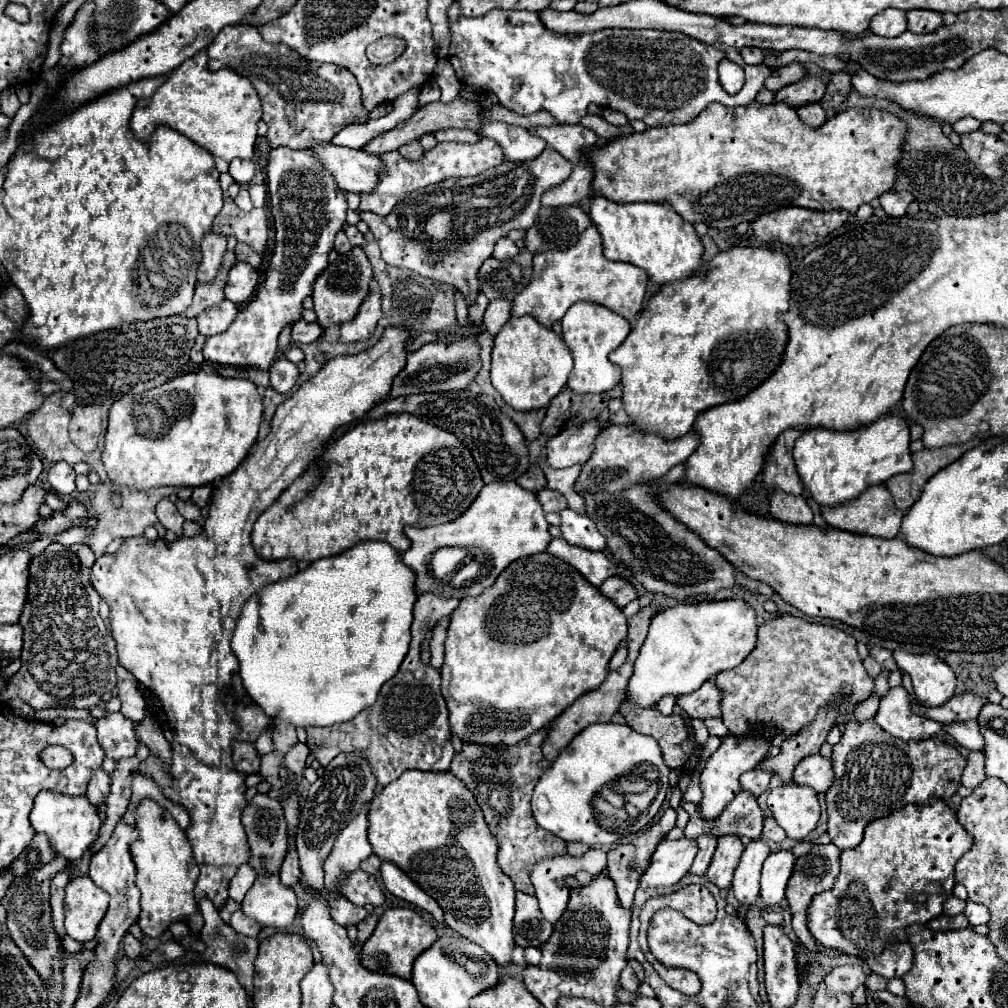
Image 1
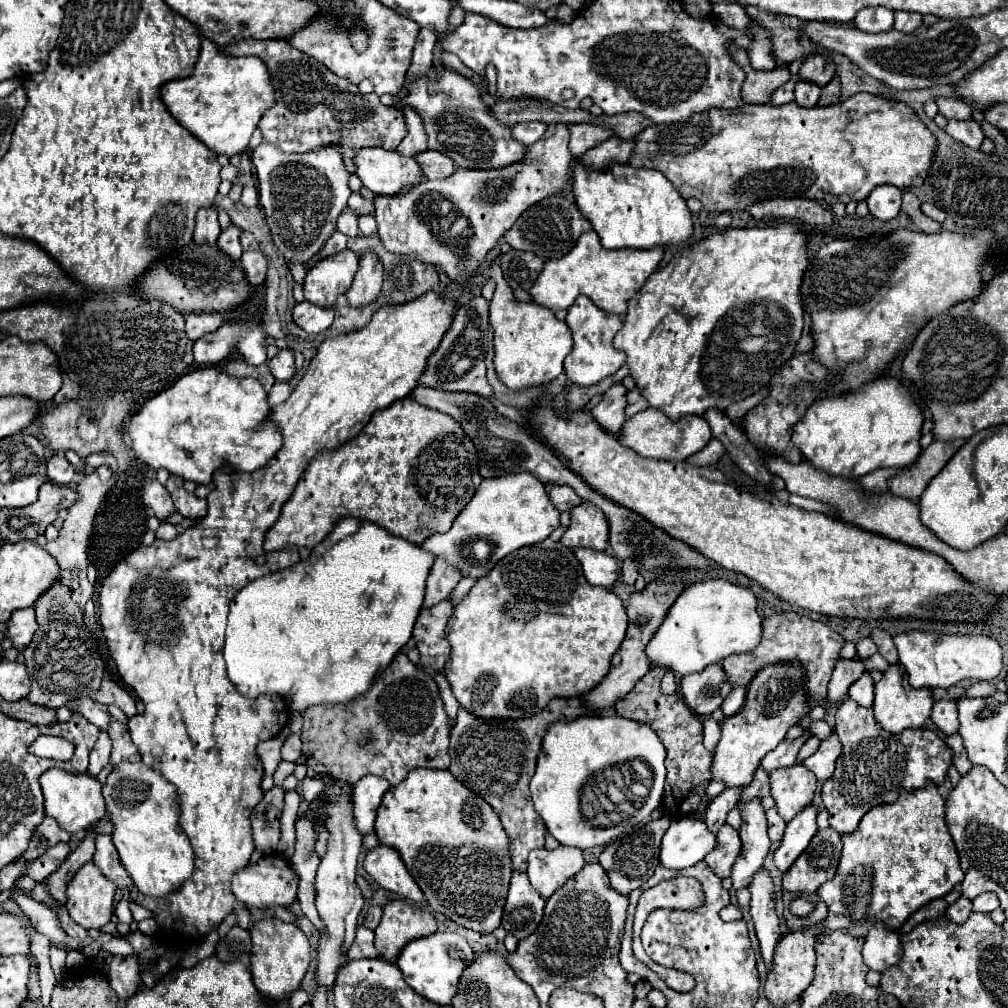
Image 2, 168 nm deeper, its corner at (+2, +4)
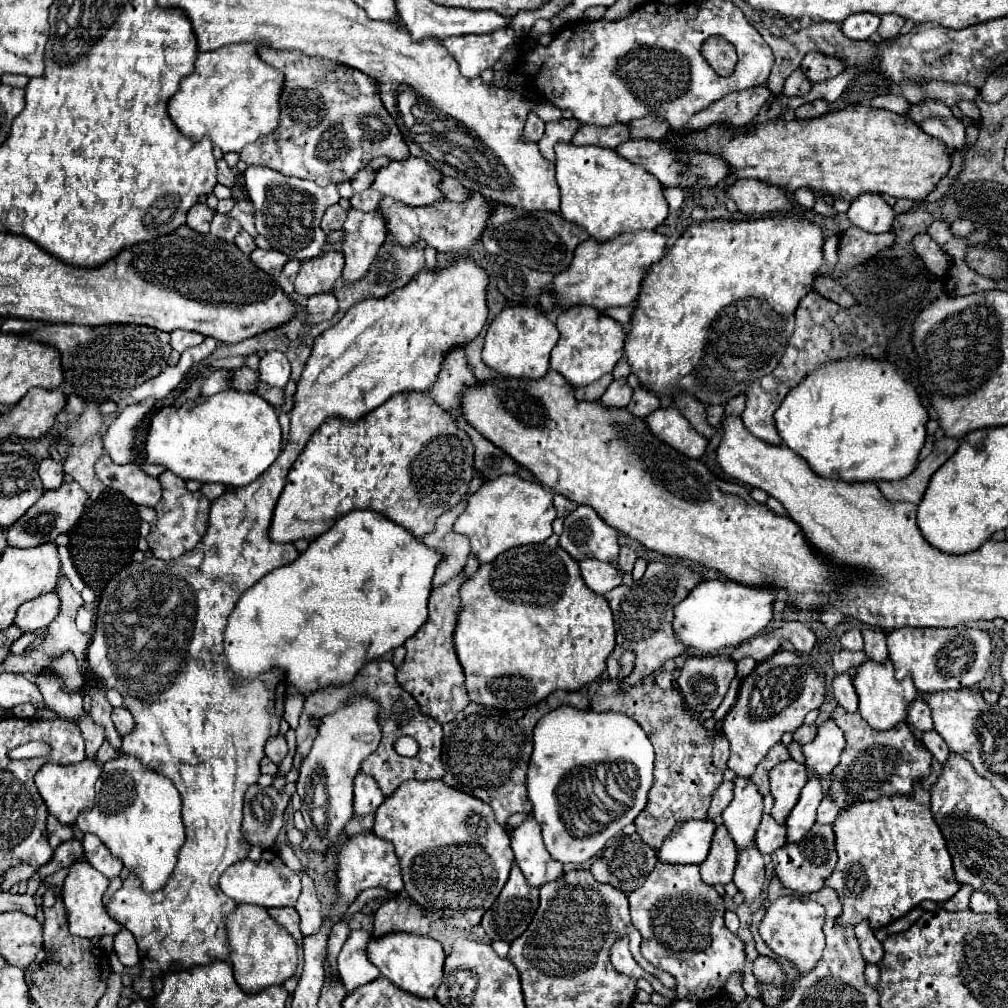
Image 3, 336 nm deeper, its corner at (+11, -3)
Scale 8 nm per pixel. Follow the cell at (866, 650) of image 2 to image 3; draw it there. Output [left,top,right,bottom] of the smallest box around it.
[841,629,863,651]

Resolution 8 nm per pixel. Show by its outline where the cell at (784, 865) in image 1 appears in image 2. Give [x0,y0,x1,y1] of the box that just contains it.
[774,804,818,874]

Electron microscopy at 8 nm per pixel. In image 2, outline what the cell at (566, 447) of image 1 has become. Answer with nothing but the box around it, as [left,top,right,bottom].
[592,382,626,432]

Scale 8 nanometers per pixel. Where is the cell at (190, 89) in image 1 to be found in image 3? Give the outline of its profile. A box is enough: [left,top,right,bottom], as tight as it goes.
[167,43,283,153]

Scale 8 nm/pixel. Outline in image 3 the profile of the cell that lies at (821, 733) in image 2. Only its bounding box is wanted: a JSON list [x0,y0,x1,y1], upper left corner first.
[721,651,825,779]

